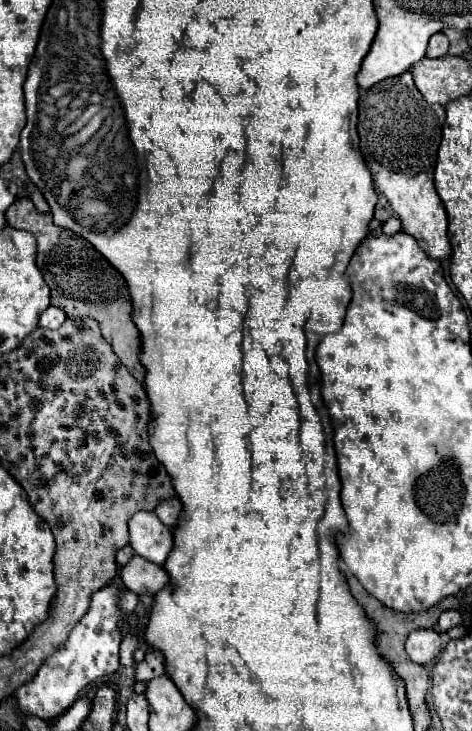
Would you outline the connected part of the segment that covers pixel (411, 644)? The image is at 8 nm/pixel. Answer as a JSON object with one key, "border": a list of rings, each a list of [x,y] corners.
{"border":[[[413,630],[407,638],[407,654],[417,664],[433,662],[441,652],[441,636],[437,630]]]}

